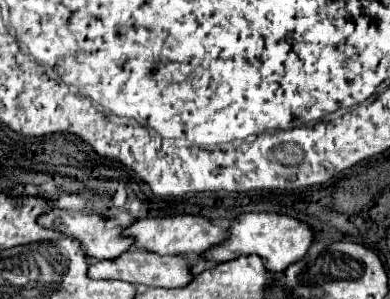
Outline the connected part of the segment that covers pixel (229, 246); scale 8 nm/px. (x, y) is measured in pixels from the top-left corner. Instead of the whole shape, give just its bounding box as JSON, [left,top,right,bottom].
[201,212,313,274]

